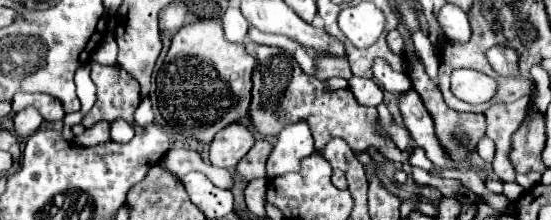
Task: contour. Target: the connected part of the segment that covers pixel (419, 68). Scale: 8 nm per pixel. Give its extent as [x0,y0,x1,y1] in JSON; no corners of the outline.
[403,51,487,165]

